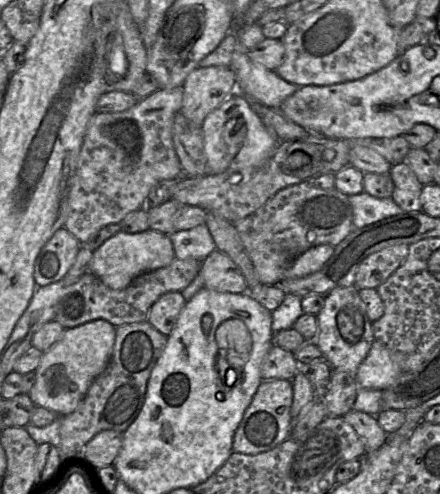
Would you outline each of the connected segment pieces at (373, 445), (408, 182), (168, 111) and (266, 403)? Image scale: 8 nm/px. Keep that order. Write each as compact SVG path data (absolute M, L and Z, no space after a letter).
M352 409L343 419L361 438L366 454L376 451L385 443L388 434L379 425L376 416Z
M403 161L394 164L390 170L394 190L392 199L404 212L418 212L421 207L423 185L413 170Z
M183 86L173 89L159 89L156 92L139 99L132 108L116 113L96 112L91 118L78 156L76 170L72 179L69 197L68 197L68 217L65 222L65 228L80 242L86 243L91 236L101 228L112 223L120 223L130 212L145 208L147 196L153 186L163 180L173 180L185 177L182 166L176 155L173 146L173 121L177 113L181 112L183 103Z
M263 380L235 431L233 452L256 455L272 450L289 438L294 422L290 414L292 400L293 387L290 380Z

